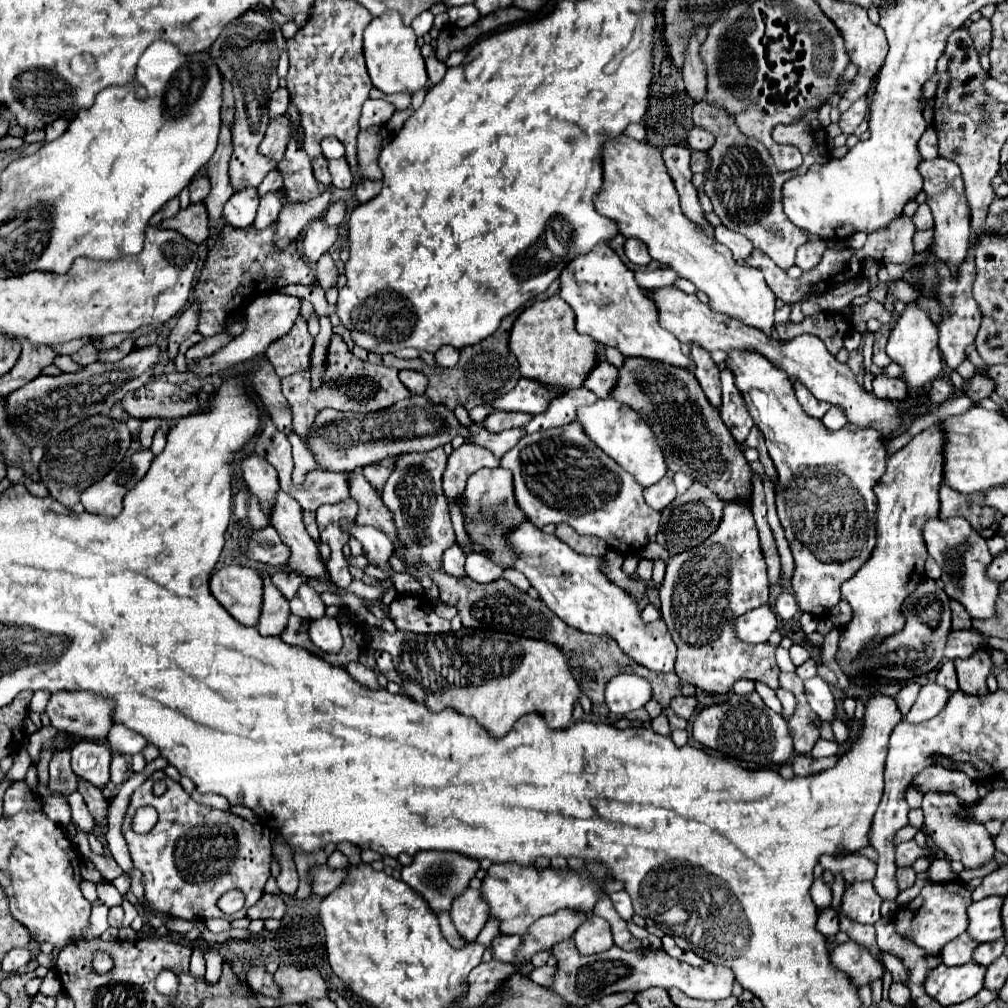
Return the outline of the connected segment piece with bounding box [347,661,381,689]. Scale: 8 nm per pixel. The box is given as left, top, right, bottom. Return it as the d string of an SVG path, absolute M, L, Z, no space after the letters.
M355 661L355 663L349 663L347 673L349 673L359 685L363 685L363 687L367 687L367 689L381 689L381 685L377 683L375 673L373 673L371 669L367 669L365 665L357 663L357 661Z

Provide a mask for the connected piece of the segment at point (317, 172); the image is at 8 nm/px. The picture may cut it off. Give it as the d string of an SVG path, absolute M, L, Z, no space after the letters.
M319 155L311 163L313 163L313 175L315 175L317 183L331 185L331 177L329 177L329 169L327 169L327 159L323 155Z

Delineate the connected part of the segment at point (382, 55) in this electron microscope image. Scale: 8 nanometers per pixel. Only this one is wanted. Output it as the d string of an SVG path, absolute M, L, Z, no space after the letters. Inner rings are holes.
M389 9L389 13L371 19L363 37L363 53L365 53L365 63L373 85L387 95L399 91L415 93L421 87L425 87L429 81L425 71L425 61L417 45L417 35L409 25L401 21L401 15L397 11Z

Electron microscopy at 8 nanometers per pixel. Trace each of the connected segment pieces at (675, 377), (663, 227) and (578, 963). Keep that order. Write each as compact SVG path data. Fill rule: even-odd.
M625 359L625 365L619 369L619 383L613 389L613 399L635 409L655 431L655 437L661 449L665 451L665 461L669 465L669 471L689 473L695 481L709 487L723 501L737 501L737 497L751 499L753 471L747 459L743 457L743 451L739 451L737 441L733 441L733 435L729 433L729 429L725 429L719 411L705 399L705 393L701 393L701 387L691 371L671 367L659 361L649 361L649 359Z
M621 135L619 139L615 137L613 141L607 141L603 145L601 155L603 155L603 185L601 185L601 193L597 193L597 197L595 197L597 213L613 219L625 237L635 237L635 239L643 241L647 245L653 261L657 261L661 265L669 265L683 279L689 279L691 283L695 283L695 287L699 291L707 293L709 307L713 307L715 313L729 315L749 327L761 329L767 337L771 337L771 331L775 325L775 321L773 321L775 295L773 295L773 291L769 291L769 287L763 279L763 273L759 269L735 263L735 259L731 257L731 251L725 245L717 243L713 237L705 237L705 233L701 233L697 229L697 223L689 221L681 213L679 195L677 195L673 181L663 165L661 151L649 143L643 143L643 141L637 143L631 137Z
M571 939L561 941L553 947L553 955L557 957L557 975L553 981L553 991L559 993L571 1007L585 1007L589 1001L597 1001L605 995L619 993L619 991L645 991L649 987L677 987L685 995L693 999L727 999L731 997L733 989L733 971L725 965L707 963L703 967L685 965L673 957L669 957L663 949L641 947L635 951L623 951L621 947L613 945L611 949L597 953L597 955L579 955L575 943Z

